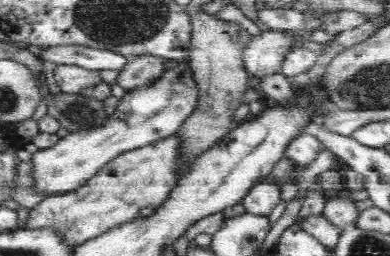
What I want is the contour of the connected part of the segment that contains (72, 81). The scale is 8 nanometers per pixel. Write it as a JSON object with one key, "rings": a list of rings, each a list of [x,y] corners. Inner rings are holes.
{"rings":[[[63,65],[54,69],[54,79],[62,93],[79,94],[82,89],[96,88],[102,81],[98,70],[86,70],[75,65]]]}

